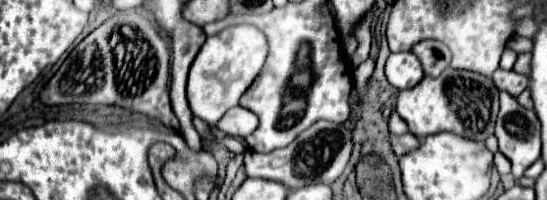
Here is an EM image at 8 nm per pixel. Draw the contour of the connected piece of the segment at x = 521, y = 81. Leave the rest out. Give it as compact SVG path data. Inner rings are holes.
M498 68L494 72L492 80L494 80L494 84L496 84L498 90L504 90L504 92L508 92L512 96L520 96L524 92L524 88L528 86L528 76L518 74L514 70L502 70L502 68Z

